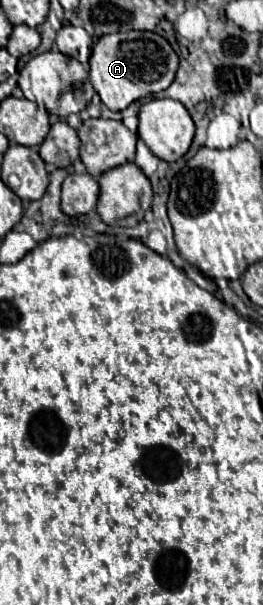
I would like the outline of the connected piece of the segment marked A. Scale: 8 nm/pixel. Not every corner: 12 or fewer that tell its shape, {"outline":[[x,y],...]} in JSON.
{"outline":[[152,31],[102,35],[90,81],[110,111],[172,85],[178,55]]}

